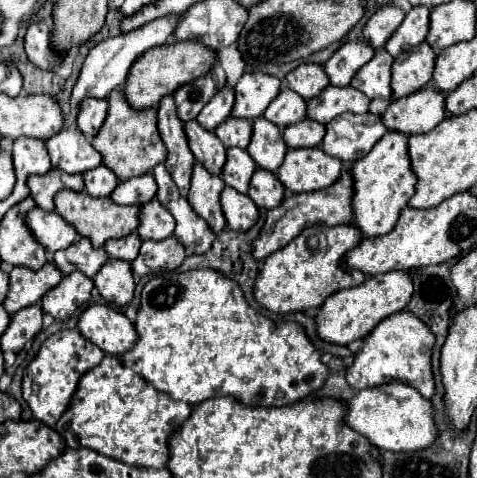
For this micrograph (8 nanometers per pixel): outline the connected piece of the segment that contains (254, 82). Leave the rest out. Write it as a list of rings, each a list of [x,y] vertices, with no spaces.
[[[245,72],[235,86],[235,106],[231,114],[235,118],[255,120],[265,112],[271,100],[277,98],[279,90],[279,78],[263,72]]]

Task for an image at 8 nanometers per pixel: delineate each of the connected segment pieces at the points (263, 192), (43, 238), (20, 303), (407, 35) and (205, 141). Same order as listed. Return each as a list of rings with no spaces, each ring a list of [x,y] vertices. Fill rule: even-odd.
[[[257,168],[255,174],[253,174],[253,180],[251,180],[251,186],[249,186],[249,196],[253,198],[253,202],[259,208],[273,210],[283,202],[285,188],[273,172]]]
[[[33,208],[27,214],[27,226],[33,230],[39,244],[43,244],[43,248],[51,254],[69,248],[79,236],[75,226],[65,222],[57,212],[45,212],[41,208]]]
[[[47,262],[41,270],[31,270],[25,266],[15,266],[9,274],[9,294],[3,300],[3,306],[9,314],[19,312],[21,308],[37,304],[51,288],[63,280],[55,264]]]
[[[413,6],[407,12],[401,26],[397,28],[395,36],[391,36],[389,42],[385,44],[385,50],[393,58],[397,58],[403,50],[415,48],[421,42],[425,42],[429,34],[429,16],[431,16],[431,10],[427,6]]]
[[[195,120],[185,124],[185,132],[187,132],[189,148],[195,156],[195,160],[199,164],[203,164],[205,168],[209,168],[211,174],[221,176],[225,160],[227,160],[225,158],[227,150],[221,144],[221,140],[217,140],[217,136],[213,132],[205,132]]]

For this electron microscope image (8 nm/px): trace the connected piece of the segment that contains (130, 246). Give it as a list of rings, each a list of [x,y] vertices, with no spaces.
[[[137,232],[125,236],[125,238],[111,238],[105,242],[105,252],[111,256],[111,258],[119,258],[119,260],[125,260],[125,262],[133,262],[139,254],[139,248],[141,248],[141,238],[137,236]]]

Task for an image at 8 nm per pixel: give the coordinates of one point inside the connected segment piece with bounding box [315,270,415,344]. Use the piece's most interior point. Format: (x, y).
(351, 314)

